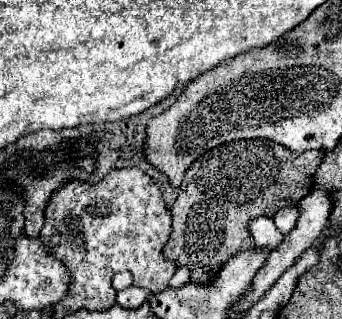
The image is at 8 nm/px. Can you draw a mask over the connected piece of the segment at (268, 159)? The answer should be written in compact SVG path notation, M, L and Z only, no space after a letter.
M246 138L246 140L232 140L224 142L200 156L178 188L178 200L172 204L172 234L168 244L164 246L164 256L178 266L188 266L192 270L190 280L206 284L208 280L216 278L220 264L234 256L242 248L252 248L254 238L248 232L250 220L258 216L274 216L284 206L298 204L314 184L314 174L324 158L322 150L308 150L308 152L292 152L282 144L266 138Z

